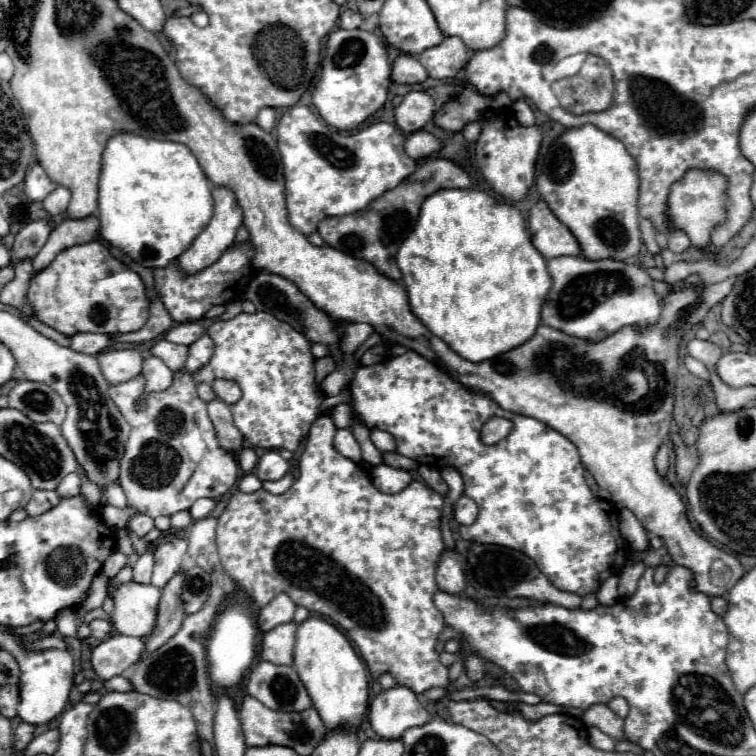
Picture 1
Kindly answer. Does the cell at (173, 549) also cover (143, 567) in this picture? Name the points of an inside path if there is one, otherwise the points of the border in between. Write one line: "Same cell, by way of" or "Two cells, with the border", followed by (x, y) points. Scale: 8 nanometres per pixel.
Two cells, with the border (151, 583), (155, 564), (152, 548)

